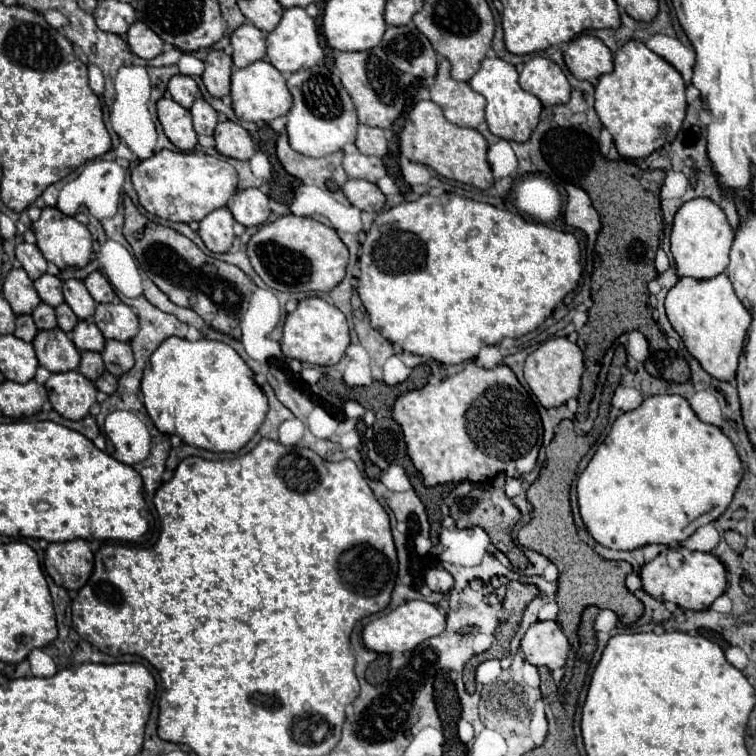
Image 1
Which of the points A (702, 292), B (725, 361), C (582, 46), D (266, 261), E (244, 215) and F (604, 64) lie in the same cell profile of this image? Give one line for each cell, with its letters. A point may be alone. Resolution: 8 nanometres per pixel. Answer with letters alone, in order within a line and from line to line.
A B
C F
D
E

